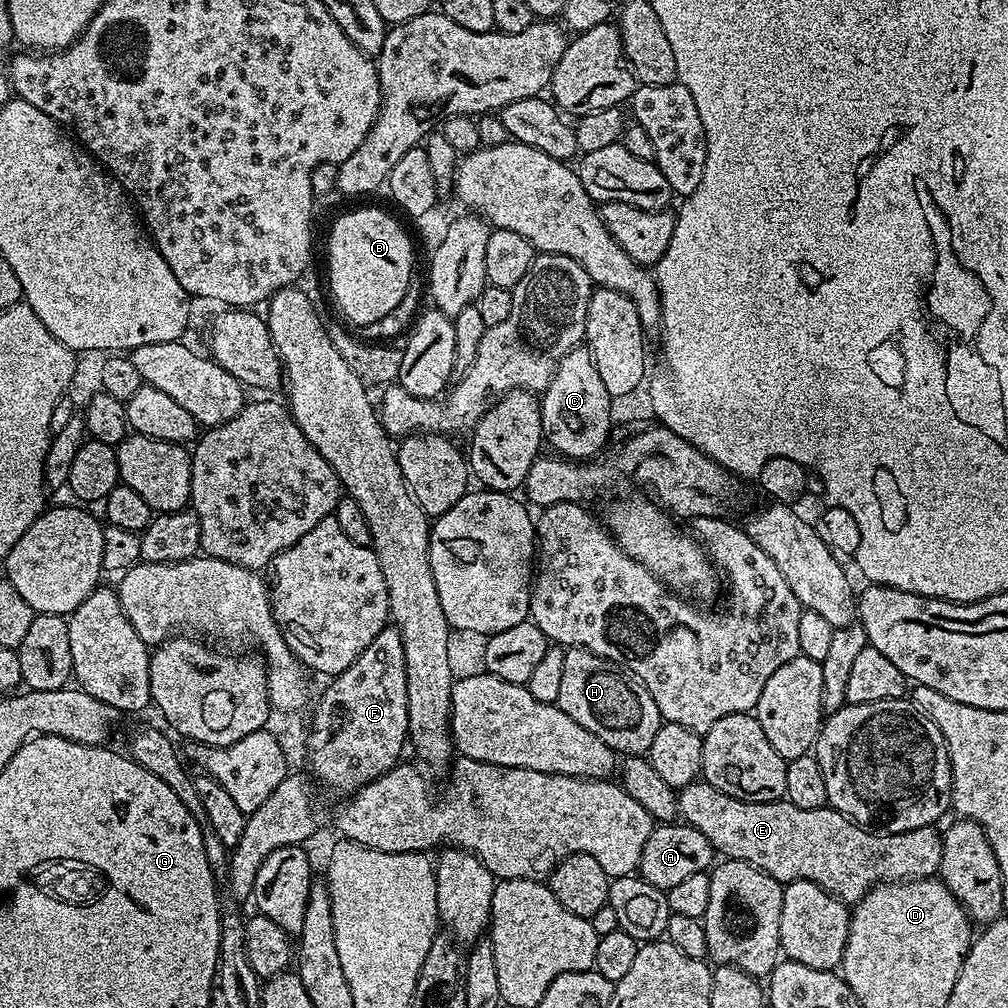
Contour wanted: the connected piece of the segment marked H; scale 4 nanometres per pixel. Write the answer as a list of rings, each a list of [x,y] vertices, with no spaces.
[[[569,647],[565,651],[566,663],[562,666],[562,686],[558,690],[556,704],[578,726],[586,726],[590,734],[598,734],[606,746],[610,746],[617,754],[644,754],[647,753],[650,742],[654,742],[654,734],[658,734],[661,726],[660,711],[658,706],[654,706],[654,698],[650,698],[650,690],[633,672],[623,668],[621,664],[616,664],[613,660],[608,660],[605,656],[594,654],[585,648]]]

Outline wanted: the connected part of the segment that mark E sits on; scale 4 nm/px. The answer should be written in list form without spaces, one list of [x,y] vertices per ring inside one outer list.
[[[703,782],[687,784],[679,789],[678,795],[683,823],[706,834],[713,849],[719,855],[721,852],[721,857],[746,862],[770,874],[770,878],[779,880],[783,885],[795,880],[809,880],[849,906],[855,906],[863,900],[868,889],[877,884],[891,884],[898,880],[927,880],[935,877],[940,871],[942,835],[939,831],[935,832],[937,829],[932,826],[906,830],[898,834],[873,832],[858,827],[853,820],[847,820],[841,812],[836,812],[831,806],[818,810],[798,810],[798,806],[789,804],[787,799],[746,802],[730,798],[730,794],[722,794],[722,790]]]

